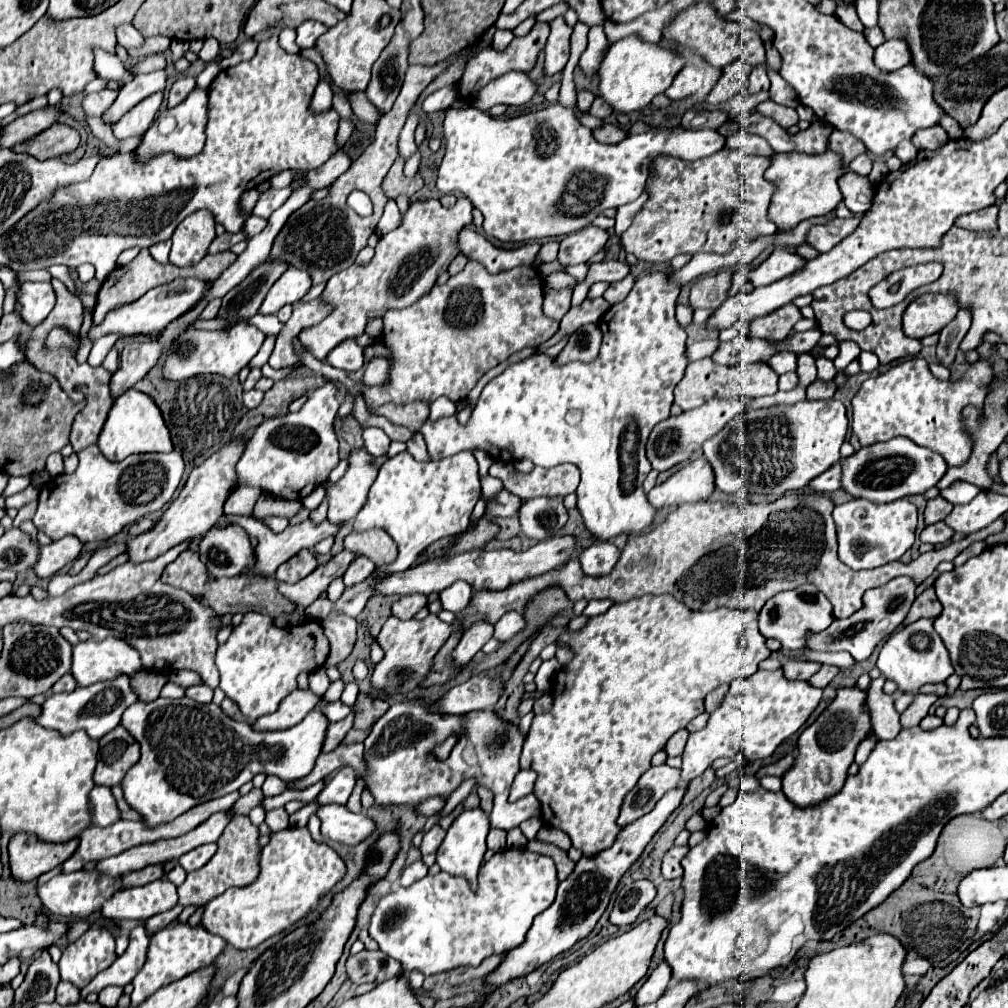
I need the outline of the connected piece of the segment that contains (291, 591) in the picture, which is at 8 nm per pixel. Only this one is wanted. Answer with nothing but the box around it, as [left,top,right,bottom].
[279,550,355,608]

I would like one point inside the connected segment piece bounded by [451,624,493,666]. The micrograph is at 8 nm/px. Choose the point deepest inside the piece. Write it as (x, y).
(476, 637)

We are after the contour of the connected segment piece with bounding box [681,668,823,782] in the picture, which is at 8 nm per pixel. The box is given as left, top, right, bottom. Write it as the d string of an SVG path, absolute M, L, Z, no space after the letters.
M783 668L773 672L759 670L749 678L735 680L723 704L711 714L707 726L689 736L683 750L681 780L689 782L701 776L717 758L733 758L737 754L737 742L747 762L771 756L783 740L793 736L807 722L821 702L821 696L823 688L811 686L807 680L789 680Z

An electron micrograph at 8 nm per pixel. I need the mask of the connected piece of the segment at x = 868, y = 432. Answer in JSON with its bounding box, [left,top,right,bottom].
[853,358,993,466]

